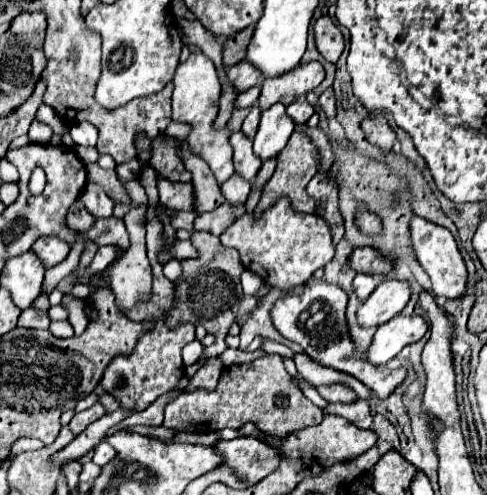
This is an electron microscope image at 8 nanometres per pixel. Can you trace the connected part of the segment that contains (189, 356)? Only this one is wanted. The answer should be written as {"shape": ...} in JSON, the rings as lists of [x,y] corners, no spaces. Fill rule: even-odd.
{"shape":[[[197,339],[191,341],[191,343],[187,343],[187,345],[183,347],[183,353],[181,353],[181,357],[183,357],[183,365],[189,367],[189,365],[197,363],[197,359],[201,357],[201,351],[203,351],[203,345],[201,345]]]}

